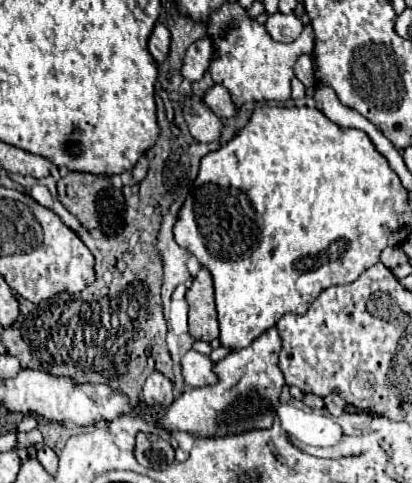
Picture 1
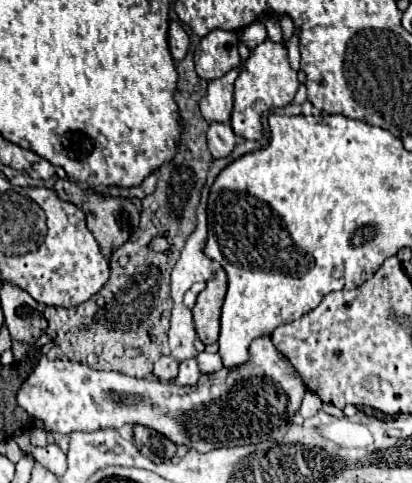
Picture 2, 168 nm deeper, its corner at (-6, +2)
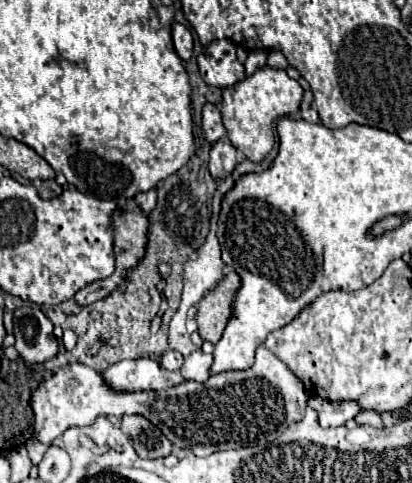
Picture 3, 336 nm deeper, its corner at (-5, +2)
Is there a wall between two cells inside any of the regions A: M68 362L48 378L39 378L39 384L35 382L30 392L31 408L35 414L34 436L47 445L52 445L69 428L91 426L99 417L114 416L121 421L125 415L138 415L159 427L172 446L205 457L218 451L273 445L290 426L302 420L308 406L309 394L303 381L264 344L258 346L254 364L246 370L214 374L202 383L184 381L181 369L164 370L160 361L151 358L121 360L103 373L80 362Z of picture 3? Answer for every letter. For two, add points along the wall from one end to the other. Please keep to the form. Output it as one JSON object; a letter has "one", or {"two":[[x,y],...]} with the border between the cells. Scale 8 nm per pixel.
{"A":{"two":[[102,373],[120,391],[164,389],[183,381]]}}

